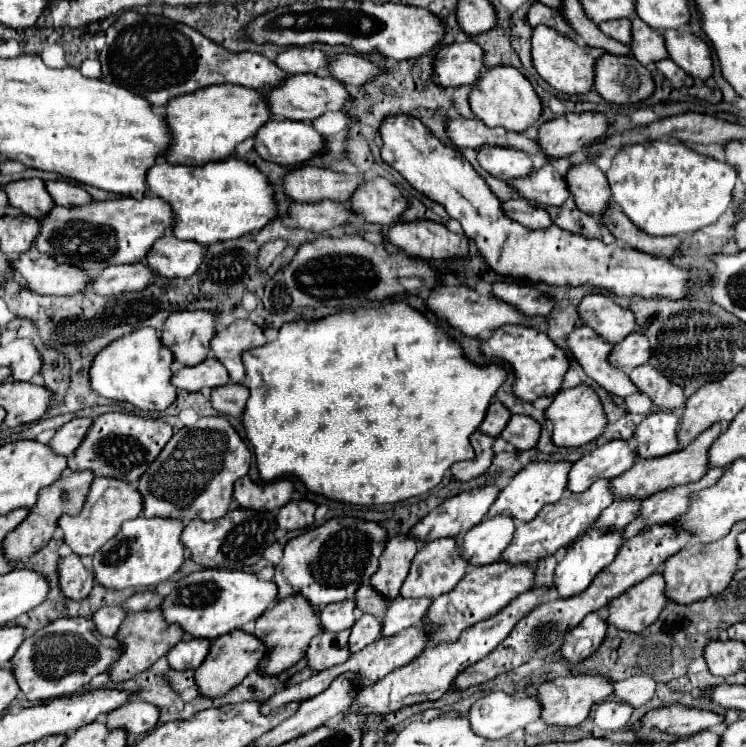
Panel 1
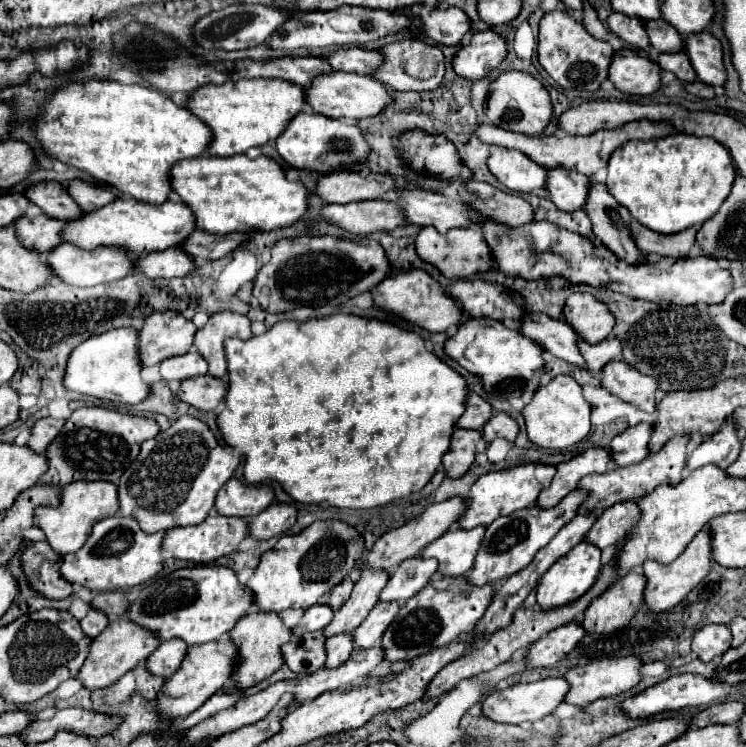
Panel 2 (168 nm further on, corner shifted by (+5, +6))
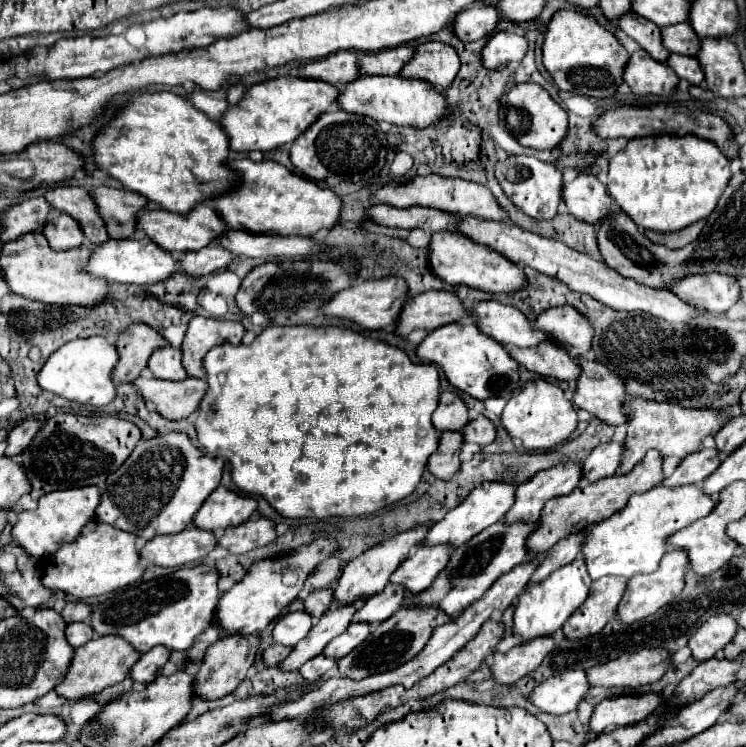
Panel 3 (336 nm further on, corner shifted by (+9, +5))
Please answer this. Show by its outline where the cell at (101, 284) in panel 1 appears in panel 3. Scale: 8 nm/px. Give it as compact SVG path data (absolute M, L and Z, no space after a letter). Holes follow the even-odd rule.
M207 246L203 250L199 250L197 254L181 254L179 266L183 266L183 270L197 278L197 276L207 276L207 274L215 274L221 270L227 270L229 264L237 262L239 256L231 254L229 250L223 250L221 246Z

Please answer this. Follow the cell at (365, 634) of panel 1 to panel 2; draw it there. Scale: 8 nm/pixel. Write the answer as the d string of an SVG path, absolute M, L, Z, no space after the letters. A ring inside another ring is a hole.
M339 633L331 639L327 639L327 661L325 667L339 667L343 661L347 661L347 657L353 651L353 637L351 633Z

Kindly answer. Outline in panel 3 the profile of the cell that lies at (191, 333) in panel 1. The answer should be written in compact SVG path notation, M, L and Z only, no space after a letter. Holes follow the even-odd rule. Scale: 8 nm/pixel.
M131 324L119 334L115 342L119 360L111 374L113 382L135 382L135 378L139 378L141 370L147 366L147 360L153 350L165 344L167 342L159 336L157 328L151 328L147 324Z

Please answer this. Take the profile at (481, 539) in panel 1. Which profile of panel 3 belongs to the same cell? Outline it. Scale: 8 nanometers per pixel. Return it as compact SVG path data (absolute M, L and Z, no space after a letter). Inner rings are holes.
M417 546L411 554L403 560L403 564L391 574L393 584L401 584L407 592L419 592L431 586L435 574L447 566L447 558L451 556L449 546Z

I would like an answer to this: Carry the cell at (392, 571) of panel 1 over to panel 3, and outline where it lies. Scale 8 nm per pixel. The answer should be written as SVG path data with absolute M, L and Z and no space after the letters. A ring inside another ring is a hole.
M355 606L355 610L335 610L329 608L327 614L323 614L323 618L319 620L319 624L315 624L309 634L291 650L291 654L279 662L279 668L283 672L291 672L291 670L299 670L299 666L303 666L303 662L315 658L317 654L323 652L323 648L339 634L343 634L343 630L347 630L353 614L359 610L359 606Z

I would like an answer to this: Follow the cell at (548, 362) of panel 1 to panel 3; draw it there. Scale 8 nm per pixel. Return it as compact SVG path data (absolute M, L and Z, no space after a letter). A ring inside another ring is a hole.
M461 320L435 328L417 346L417 356L441 366L451 386L477 400L485 400L489 396L509 396L519 388L519 364L515 364L499 342L481 334L473 322Z

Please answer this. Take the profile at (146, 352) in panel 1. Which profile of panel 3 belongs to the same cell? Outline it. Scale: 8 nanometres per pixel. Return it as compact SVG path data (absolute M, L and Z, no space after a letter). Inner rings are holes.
M103 336L71 340L49 356L49 360L37 374L37 382L43 390L67 398L71 402L105 406L107 402L111 402L111 398L115 398L115 382L111 380L111 370L115 362L117 362L117 350L113 344L105 342Z

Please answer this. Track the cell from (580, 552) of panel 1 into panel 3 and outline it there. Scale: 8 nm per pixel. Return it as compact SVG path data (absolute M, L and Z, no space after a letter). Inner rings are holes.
M579 558L563 566L563 570L551 574L551 578L539 582L539 586L531 586L517 600L513 614L513 636L517 636L521 644L531 642L535 638L551 636L585 602L589 588L591 588L591 578L587 578L587 570L583 570L583 562L579 562Z

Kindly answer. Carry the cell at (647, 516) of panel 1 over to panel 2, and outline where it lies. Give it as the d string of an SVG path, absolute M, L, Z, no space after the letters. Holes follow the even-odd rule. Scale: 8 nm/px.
M635 499L621 501L619 505L613 505L611 509L605 509L599 521L591 527L591 533L587 533L585 541L597 545L599 549L615 545L619 539L623 539L641 519L641 509Z

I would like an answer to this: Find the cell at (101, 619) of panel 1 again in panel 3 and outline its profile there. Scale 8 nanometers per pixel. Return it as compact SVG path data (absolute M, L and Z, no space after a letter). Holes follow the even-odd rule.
M71 622L71 624L67 624L65 638L67 638L69 646L79 648L79 646L87 644L89 640L93 640L95 638L95 632L91 630L91 626L87 622Z

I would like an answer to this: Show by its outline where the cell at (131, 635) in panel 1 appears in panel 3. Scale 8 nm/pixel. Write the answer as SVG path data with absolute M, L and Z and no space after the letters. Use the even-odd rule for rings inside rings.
M93 638L91 642L87 642L87 646L81 646L75 652L63 682L57 684L53 690L67 700L99 694L103 688L109 688L121 682L137 660L139 660L139 654L135 654L135 650L131 650L131 646L123 642L123 638Z

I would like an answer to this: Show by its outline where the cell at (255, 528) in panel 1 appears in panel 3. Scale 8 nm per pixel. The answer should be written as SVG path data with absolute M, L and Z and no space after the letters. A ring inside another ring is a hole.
M189 526L179 534L157 536L149 540L141 550L141 558L163 568L179 568L191 562L201 560L217 546L217 538L213 532L199 530Z

